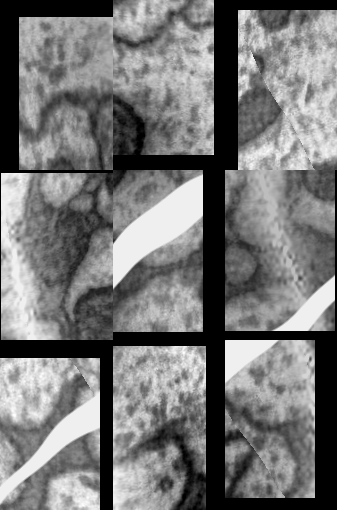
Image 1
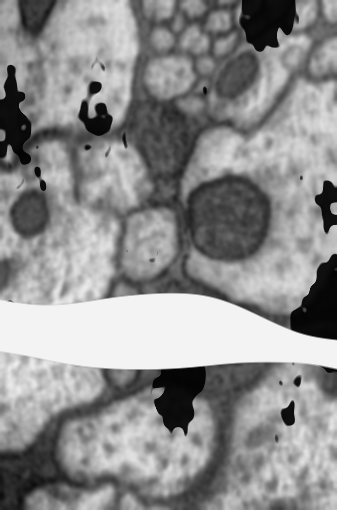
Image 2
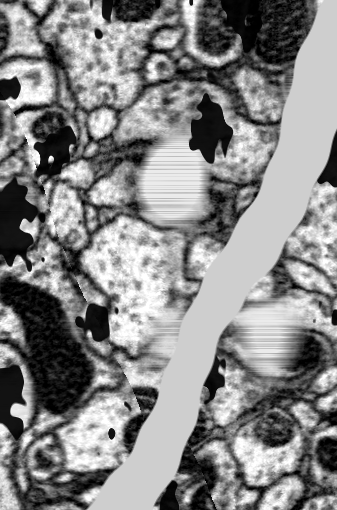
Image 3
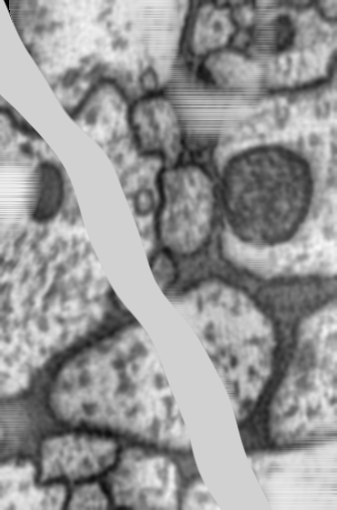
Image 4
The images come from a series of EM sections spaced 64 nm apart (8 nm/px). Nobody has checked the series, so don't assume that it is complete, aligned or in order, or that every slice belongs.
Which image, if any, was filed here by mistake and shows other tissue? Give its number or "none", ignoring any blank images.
3

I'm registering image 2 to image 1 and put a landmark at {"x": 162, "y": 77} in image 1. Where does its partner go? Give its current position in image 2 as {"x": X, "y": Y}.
{"x": 284, "y": 147}

